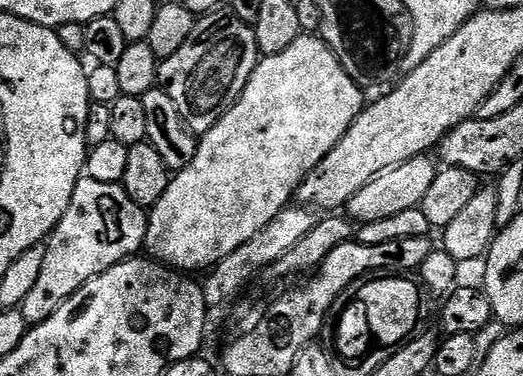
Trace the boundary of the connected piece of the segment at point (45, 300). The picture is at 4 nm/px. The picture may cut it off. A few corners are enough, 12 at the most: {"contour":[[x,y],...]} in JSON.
{"contour":[[82,176],[19,306],[43,323],[145,247],[148,212]]}

